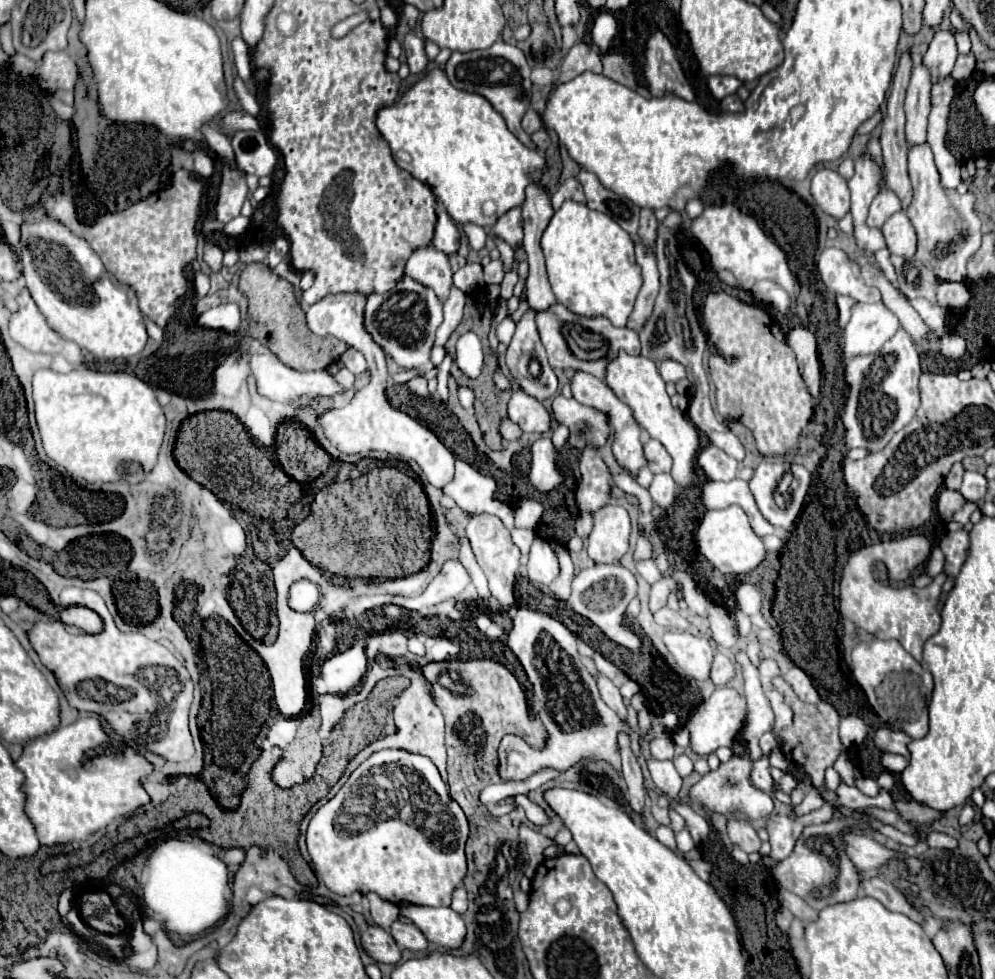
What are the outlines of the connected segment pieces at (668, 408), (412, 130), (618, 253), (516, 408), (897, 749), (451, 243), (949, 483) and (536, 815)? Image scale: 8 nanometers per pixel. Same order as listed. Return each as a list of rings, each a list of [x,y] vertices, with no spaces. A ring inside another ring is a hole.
[[[620,352],[620,356],[608,364],[608,374],[604,382],[614,390],[614,394],[626,402],[636,422],[650,434],[650,438],[664,444],[668,454],[672,456],[672,478],[680,492],[684,492],[696,478],[698,478],[698,466],[696,456],[700,450],[700,436],[696,426],[686,420],[686,416],[672,406],[670,396],[666,394],[666,382],[660,378],[656,364],[650,358],[644,356],[628,356],[626,352]]]
[[[436,68],[428,72],[420,82],[416,82],[394,106],[382,108],[378,112],[378,130],[388,140],[394,154],[406,152],[410,158],[396,158],[398,166],[410,172],[414,178],[426,182],[432,188],[432,194],[446,206],[450,218],[464,226],[468,222],[488,228],[512,208],[522,206],[526,186],[538,182],[540,174],[546,168],[546,158],[542,152],[524,146],[506,126],[504,118],[492,108],[492,104],[478,94],[470,94],[454,88],[444,70]],[[494,204],[494,212],[488,214],[486,206]]]
[[[566,200],[560,210],[552,216],[548,228],[542,234],[540,244],[546,256],[548,280],[560,304],[570,308],[570,312],[578,316],[604,316],[618,328],[626,326],[630,312],[634,310],[638,288],[642,286],[642,272],[636,264],[634,242],[626,230],[622,230],[614,220],[610,220],[610,216],[594,210],[590,210],[588,214],[588,206],[578,204],[574,200]]]
[[[514,384],[512,398],[508,402],[508,416],[524,432],[544,434],[550,430],[550,424],[552,424],[552,416],[542,406],[542,402],[538,402],[536,398],[522,392],[522,388],[518,384]]]
[[[880,728],[874,736],[874,744],[878,750],[882,752],[892,752],[892,754],[900,754],[900,756],[910,756],[908,752],[908,744],[910,744],[910,736],[902,730],[894,730],[894,728]]]
[[[438,222],[436,224],[434,238],[432,238],[434,248],[438,248],[446,254],[454,254],[458,250],[458,240],[460,240],[460,232],[458,232],[456,224],[452,224],[452,222]]]
[[[954,464],[954,468],[950,470],[944,486],[950,488],[950,490],[960,490],[960,484],[962,484],[962,474],[964,474],[964,468],[962,464]]]
[[[516,796],[516,800],[522,800],[522,808],[526,810],[526,816],[530,818],[530,822],[534,822],[534,824],[538,824],[538,826],[550,824],[550,818],[548,818],[548,814],[544,812],[542,806],[530,802],[526,796]]]

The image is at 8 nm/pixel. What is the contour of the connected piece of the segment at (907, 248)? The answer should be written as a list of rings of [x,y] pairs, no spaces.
[[[896,212],[894,216],[890,216],[886,220],[886,224],[882,226],[888,250],[892,254],[904,256],[906,260],[914,258],[916,252],[916,232],[914,226],[910,224],[908,216],[904,212]]]

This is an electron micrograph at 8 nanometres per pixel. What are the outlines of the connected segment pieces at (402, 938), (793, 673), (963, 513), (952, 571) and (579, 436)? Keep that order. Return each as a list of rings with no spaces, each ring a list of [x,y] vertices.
[[[394,922],[392,924],[392,938],[396,940],[396,944],[400,948],[408,948],[414,952],[422,952],[428,948],[428,940],[426,936],[414,926],[414,924],[404,924],[404,922]]]
[[[792,666],[786,674],[782,674],[782,678],[790,684],[790,688],[796,692],[796,696],[798,696],[802,702],[808,702],[808,704],[818,704],[818,702],[820,702],[820,696],[818,696],[818,692],[814,690],[810,678],[808,678],[806,672],[800,670],[798,666]]]
[[[966,502],[958,512],[954,512],[946,522],[958,522],[958,524],[966,524],[966,520],[970,518],[970,514],[976,510],[978,506],[974,502]]]
[[[958,530],[958,532],[948,532],[942,542],[940,542],[940,548],[944,552],[944,574],[948,578],[954,578],[964,560],[966,560],[966,552],[968,552],[968,534],[964,530]]]
[[[556,396],[552,410],[554,410],[554,418],[570,428],[568,442],[578,450],[582,450],[584,446],[598,448],[610,436],[610,424],[606,414],[588,408],[576,402],[574,398],[568,400],[564,396]]]

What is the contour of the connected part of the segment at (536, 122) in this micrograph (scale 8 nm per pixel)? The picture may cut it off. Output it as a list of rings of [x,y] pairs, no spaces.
[[[530,108],[530,110],[524,114],[524,118],[522,118],[522,126],[524,126],[524,130],[526,130],[528,134],[540,130],[540,128],[542,128],[542,120],[540,120],[538,112]]]

